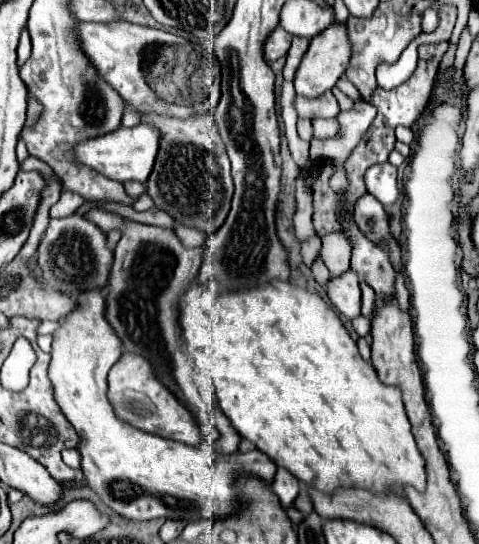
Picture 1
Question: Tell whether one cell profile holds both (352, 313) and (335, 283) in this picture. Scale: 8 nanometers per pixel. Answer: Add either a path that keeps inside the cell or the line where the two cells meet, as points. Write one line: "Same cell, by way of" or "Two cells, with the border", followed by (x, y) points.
Same cell, by way of (350, 299)

